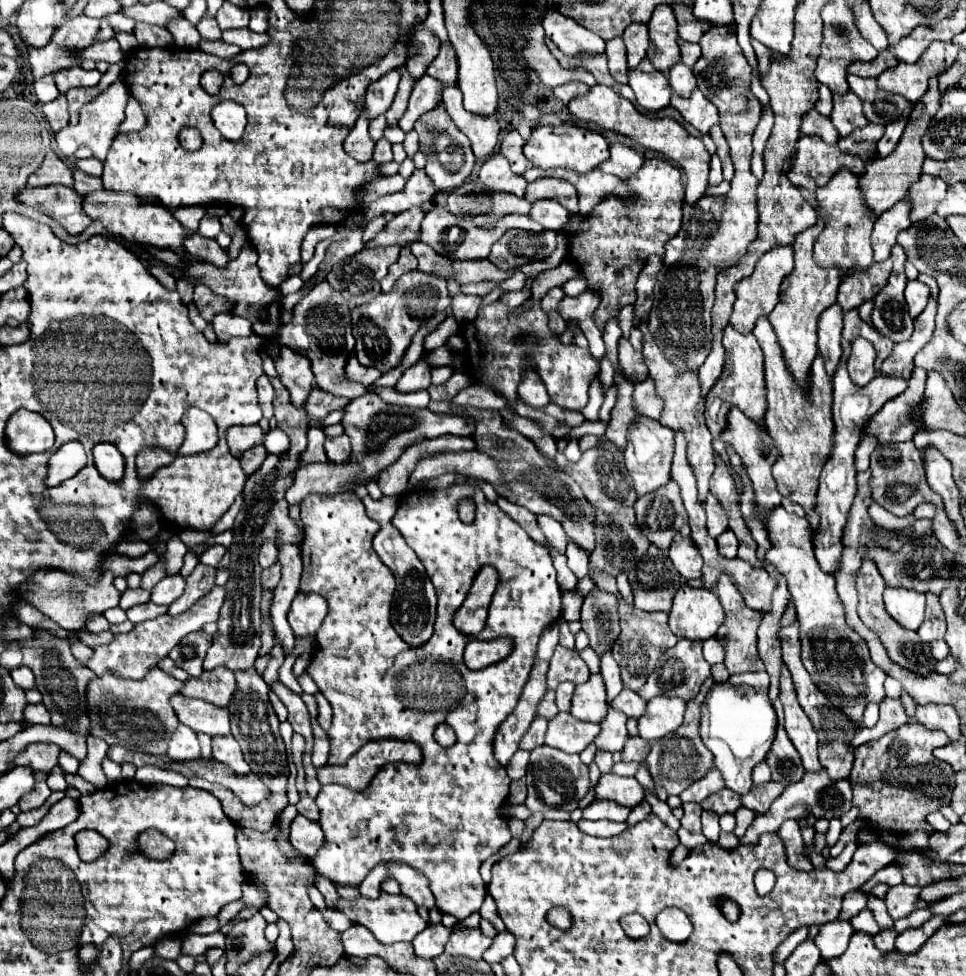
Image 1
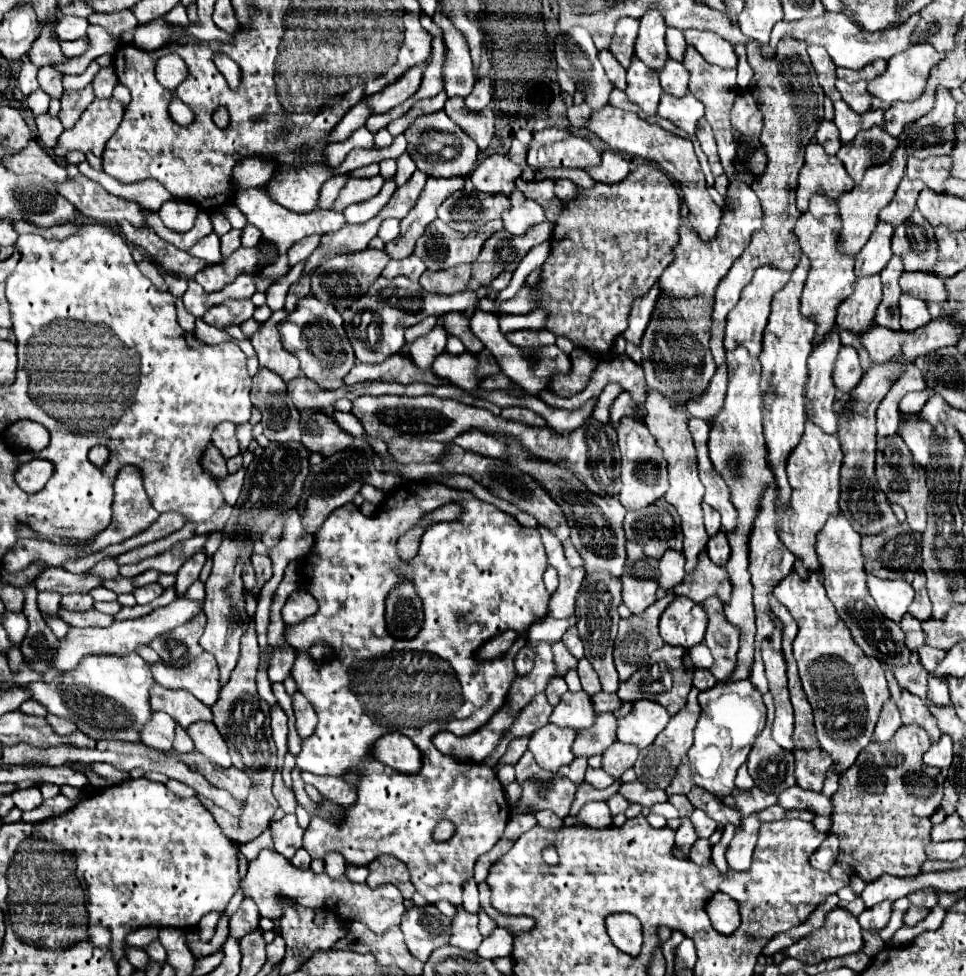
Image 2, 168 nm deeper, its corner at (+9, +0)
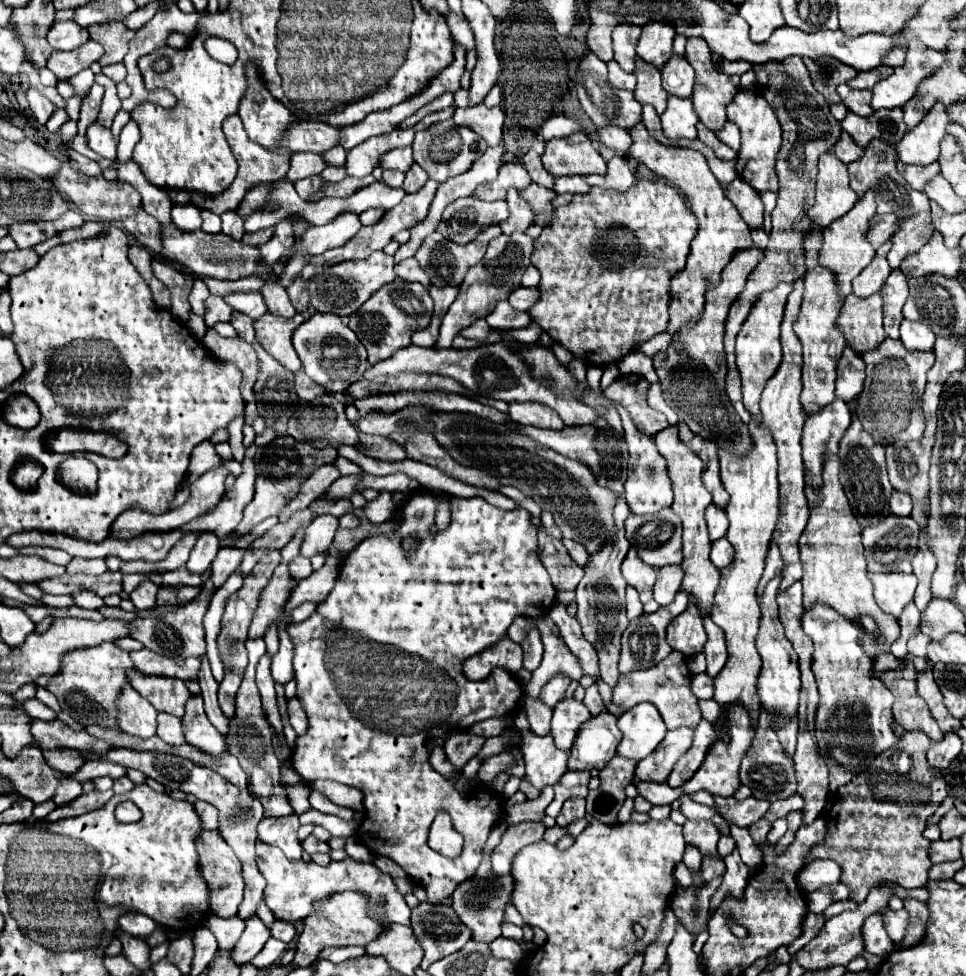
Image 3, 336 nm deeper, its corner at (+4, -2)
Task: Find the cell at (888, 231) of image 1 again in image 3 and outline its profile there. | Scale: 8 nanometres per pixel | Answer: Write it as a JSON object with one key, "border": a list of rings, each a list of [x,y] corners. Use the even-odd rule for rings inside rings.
{"border":[[[887,240],[885,244],[881,244],[881,248],[877,250],[873,262],[853,280],[853,294],[859,298],[867,298],[875,292],[881,290],[883,282],[887,280],[887,276],[891,274],[891,266],[887,262],[887,252],[891,248],[891,242]]]}

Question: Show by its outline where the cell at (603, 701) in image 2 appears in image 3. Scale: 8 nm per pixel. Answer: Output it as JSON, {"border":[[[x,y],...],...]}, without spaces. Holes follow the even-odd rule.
{"border":[[[597,684],[589,686],[587,688],[587,694],[583,698],[583,704],[589,708],[589,712],[593,716],[599,716],[601,712],[605,712],[605,704],[603,704],[603,698],[599,696],[599,690],[597,690]]]}

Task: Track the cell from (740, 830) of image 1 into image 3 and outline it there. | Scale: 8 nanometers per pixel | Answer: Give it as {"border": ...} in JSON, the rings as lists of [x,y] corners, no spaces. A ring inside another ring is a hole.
{"border":[[[719,876],[713,882],[707,882],[703,886],[689,886],[689,888],[677,886],[675,900],[671,900],[671,908],[689,934],[697,936],[707,926],[709,900],[711,900],[713,892],[719,890],[721,880],[723,880],[723,876]]]}

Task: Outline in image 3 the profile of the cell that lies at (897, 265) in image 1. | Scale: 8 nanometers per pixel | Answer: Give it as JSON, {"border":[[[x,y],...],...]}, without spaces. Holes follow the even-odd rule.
{"border":[[[893,270],[881,288],[883,314],[885,314],[885,334],[889,338],[899,338],[899,324],[903,320],[903,304],[909,294],[909,278],[901,270]]]}

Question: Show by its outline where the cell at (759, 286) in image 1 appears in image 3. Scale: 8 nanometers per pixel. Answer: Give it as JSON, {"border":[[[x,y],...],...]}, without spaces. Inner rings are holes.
{"border":[[[783,282],[777,288],[763,292],[759,296],[747,316],[747,320],[741,326],[741,332],[737,336],[737,350],[735,350],[735,362],[737,370],[741,374],[743,384],[743,404],[747,410],[755,412],[755,416],[761,416],[759,412],[759,396],[765,388],[765,382],[775,374],[775,368],[781,362],[781,342],[779,342],[779,324],[783,318],[783,308],[789,292],[793,290],[791,282]]]}

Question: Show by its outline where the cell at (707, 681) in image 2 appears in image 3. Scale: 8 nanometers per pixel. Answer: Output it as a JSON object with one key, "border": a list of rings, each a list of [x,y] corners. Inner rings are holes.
{"border":[[[697,674],[693,676],[693,684],[691,684],[691,690],[695,692],[697,698],[713,698],[713,678],[707,676],[707,674]]]}

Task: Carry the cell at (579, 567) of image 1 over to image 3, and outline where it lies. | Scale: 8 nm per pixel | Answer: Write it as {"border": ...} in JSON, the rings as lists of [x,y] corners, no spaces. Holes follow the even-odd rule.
{"border":[[[565,538],[562,539],[562,542],[565,548],[569,550],[571,558],[573,558],[573,560],[575,560],[575,562],[577,562],[581,568],[583,568],[583,566],[589,562],[589,554],[587,554],[587,550],[585,550],[581,544],[575,544],[575,541]]]}

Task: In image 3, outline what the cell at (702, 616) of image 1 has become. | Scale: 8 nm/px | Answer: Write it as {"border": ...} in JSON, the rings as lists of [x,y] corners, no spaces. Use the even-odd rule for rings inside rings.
{"border":[[[689,604],[671,624],[667,626],[667,642],[673,650],[683,652],[687,658],[703,650],[707,642],[707,632],[703,628],[703,612]]]}

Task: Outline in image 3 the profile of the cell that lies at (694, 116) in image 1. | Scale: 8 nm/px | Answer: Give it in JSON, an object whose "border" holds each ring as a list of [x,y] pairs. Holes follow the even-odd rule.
{"border":[[[669,96],[667,110],[661,114],[663,132],[669,138],[697,138],[695,124],[699,122],[699,116],[693,110],[691,98],[677,98]]]}

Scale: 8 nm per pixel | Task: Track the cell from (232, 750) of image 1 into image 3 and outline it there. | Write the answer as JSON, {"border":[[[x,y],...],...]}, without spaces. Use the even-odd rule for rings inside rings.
{"border":[[[193,696],[187,702],[187,712],[181,722],[183,722],[183,732],[185,732],[187,744],[199,748],[201,752],[205,752],[209,756],[225,754],[223,734],[207,720],[201,696]]]}

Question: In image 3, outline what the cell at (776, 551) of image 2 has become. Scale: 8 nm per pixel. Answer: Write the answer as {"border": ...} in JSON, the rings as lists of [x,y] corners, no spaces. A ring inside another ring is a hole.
{"border":[[[771,540],[771,544],[769,544],[769,552],[767,552],[767,558],[765,558],[765,572],[763,572],[763,578],[761,578],[761,582],[759,582],[759,592],[757,592],[757,600],[759,600],[759,604],[761,604],[761,600],[763,600],[763,588],[767,586],[767,582],[771,580],[771,578],[775,578],[775,574],[777,572],[781,572],[783,570],[783,560],[781,560],[781,552],[779,552],[779,546]]]}

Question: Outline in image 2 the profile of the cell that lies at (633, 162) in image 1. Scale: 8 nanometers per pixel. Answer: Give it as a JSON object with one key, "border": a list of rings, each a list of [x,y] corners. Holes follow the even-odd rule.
{"border":[[[606,150],[602,154],[602,162],[594,168],[588,168],[588,174],[592,180],[602,182],[602,184],[618,184],[630,174],[630,164],[616,152]]]}

